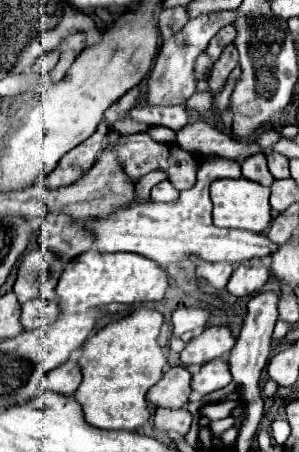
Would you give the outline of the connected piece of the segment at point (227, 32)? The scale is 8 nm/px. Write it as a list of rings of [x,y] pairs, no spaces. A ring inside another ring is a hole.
[[[225,25],[225,27],[209,41],[207,55],[209,55],[213,61],[217,61],[219,55],[221,55],[221,51],[233,41],[233,35],[235,35],[235,27],[233,27],[233,25]]]

